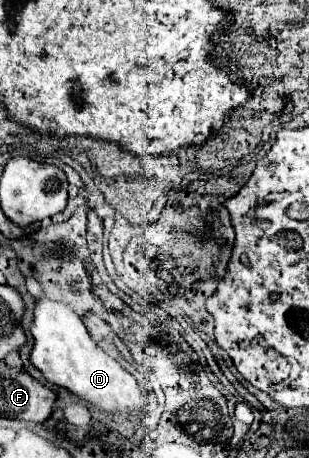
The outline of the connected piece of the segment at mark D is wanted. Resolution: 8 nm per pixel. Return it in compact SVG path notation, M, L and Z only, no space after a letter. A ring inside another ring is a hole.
M47 296L37 298L29 332L35 340L31 350L31 364L39 368L51 384L63 386L103 410L121 412L139 410L143 406L143 394L135 378L93 342L81 318L71 310L71 306L49 300Z

